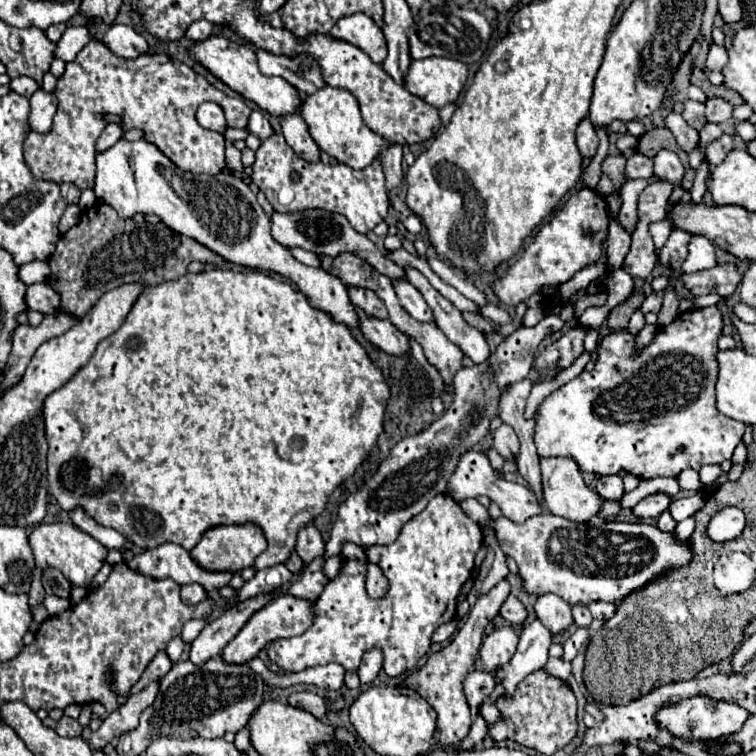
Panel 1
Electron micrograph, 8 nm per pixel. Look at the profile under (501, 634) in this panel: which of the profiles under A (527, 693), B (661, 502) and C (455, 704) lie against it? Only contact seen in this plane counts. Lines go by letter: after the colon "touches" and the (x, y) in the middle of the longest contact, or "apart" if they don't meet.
A: apart
B: apart
C: touches (480, 645)

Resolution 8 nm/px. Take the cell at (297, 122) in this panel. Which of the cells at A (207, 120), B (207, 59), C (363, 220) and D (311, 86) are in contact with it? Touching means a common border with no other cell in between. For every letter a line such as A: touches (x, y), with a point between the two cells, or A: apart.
A: apart
B: touches (289, 114)
C: touches (295, 152)
D: apart

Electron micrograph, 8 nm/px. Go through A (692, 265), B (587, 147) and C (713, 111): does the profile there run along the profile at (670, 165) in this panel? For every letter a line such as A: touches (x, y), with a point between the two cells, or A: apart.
A: apart
B: apart
C: apart

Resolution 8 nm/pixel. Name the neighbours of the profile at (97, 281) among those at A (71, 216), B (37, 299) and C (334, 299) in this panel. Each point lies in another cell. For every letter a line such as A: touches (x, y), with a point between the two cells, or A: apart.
A: touches (74, 225)
B: touches (56, 292)
C: touches (195, 240)

